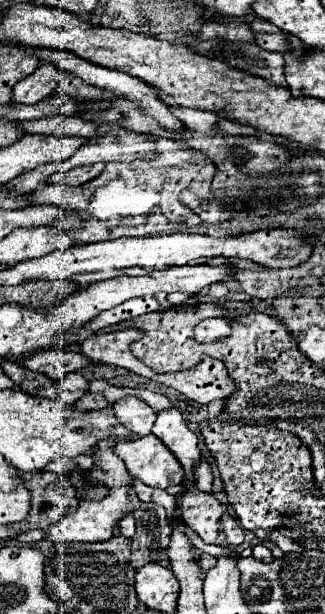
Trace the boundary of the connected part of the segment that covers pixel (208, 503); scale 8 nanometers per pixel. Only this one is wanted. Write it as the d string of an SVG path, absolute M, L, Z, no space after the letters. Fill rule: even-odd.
M189 485L185 493L179 495L181 519L191 527L205 543L215 543L219 537L219 519L223 515L223 505L217 493L205 493L195 485Z

